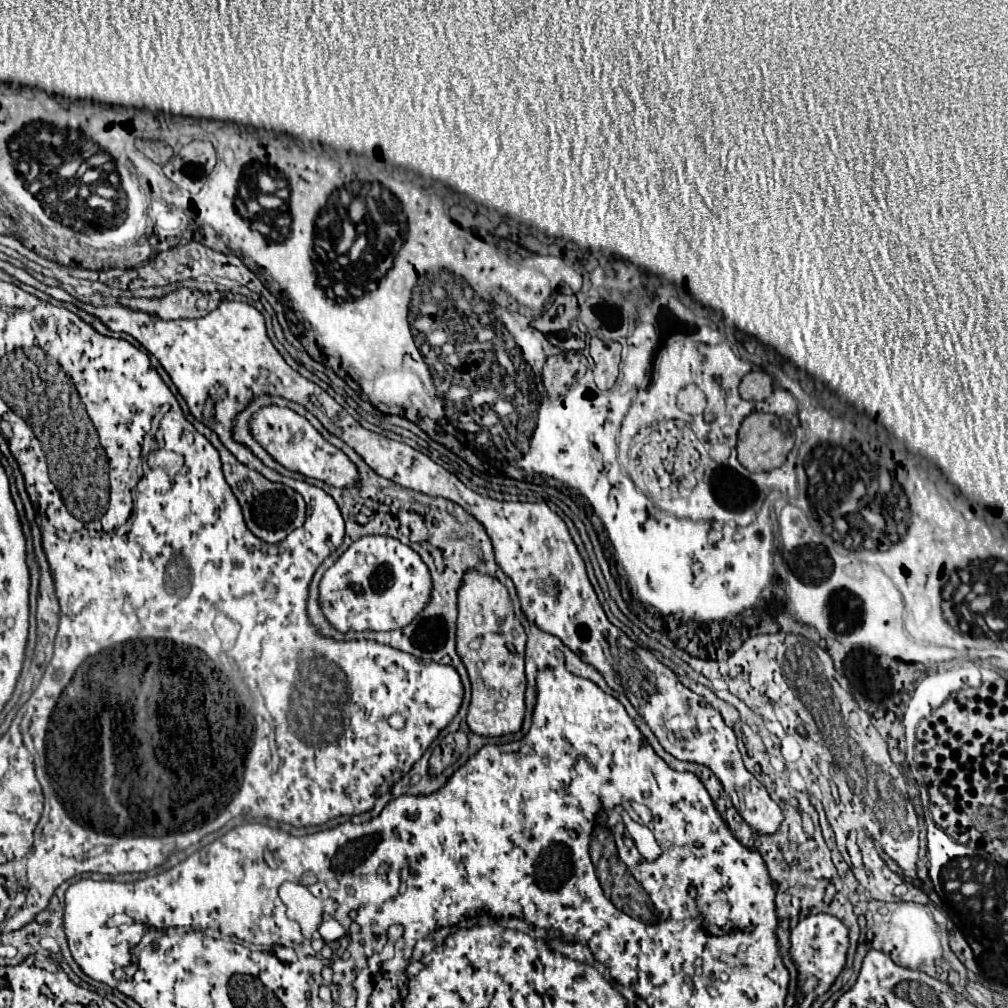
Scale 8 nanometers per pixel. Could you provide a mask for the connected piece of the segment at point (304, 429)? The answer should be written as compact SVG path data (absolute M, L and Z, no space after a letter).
M269 405L259 409L251 419L251 429L257 441L269 451L269 455L289 471L299 471L305 477L325 481L333 487L353 487L361 481L355 463L341 449L325 441L323 435L305 417L287 407Z

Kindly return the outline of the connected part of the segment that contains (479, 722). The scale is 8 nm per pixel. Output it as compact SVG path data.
M467 571L459 589L457 653L467 667L473 697L467 725L481 737L503 737L521 731L525 717L525 629L513 613L507 589L491 575Z

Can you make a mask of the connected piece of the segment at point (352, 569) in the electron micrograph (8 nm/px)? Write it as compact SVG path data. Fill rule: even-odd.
M369 535L355 541L339 557L339 561L331 569L327 569L319 589L319 603L325 617L331 621L335 629L343 633L369 631L369 629L393 631L393 629L407 627L427 607L429 599L431 599L431 573L425 561L409 545L403 545L399 539L387 535Z

